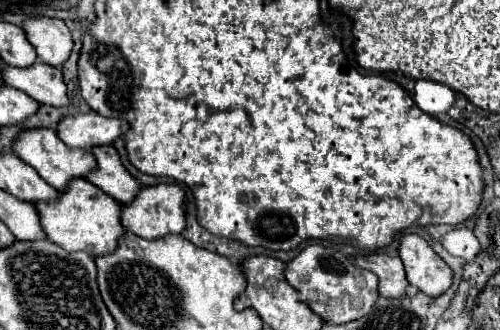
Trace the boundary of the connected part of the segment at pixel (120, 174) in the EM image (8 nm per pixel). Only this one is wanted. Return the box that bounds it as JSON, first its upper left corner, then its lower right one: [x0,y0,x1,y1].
[86,146,140,204]

